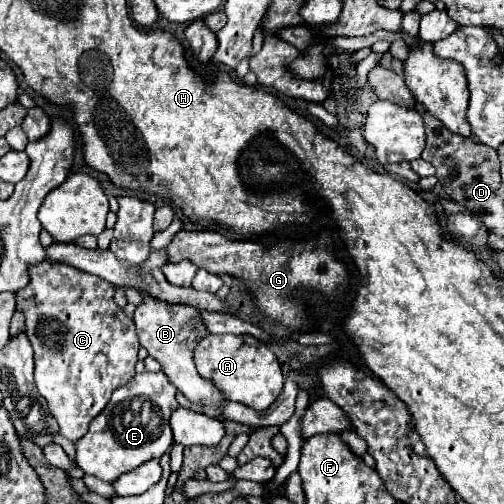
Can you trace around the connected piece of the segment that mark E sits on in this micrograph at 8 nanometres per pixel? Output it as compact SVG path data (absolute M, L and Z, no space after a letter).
M162 371L138 373L128 385L114 391L106 409L90 423L88 433L76 441L76 465L106 483L114 483L120 475L138 465L160 459L174 443L170 433L170 415L178 409L178 389L170 385Z

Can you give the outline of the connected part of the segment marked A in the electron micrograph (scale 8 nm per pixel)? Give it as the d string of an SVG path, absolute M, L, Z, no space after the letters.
M208 335L194 349L194 363L202 377L212 381L226 401L238 401L252 409L268 409L282 393L284 377L274 351L252 335Z

